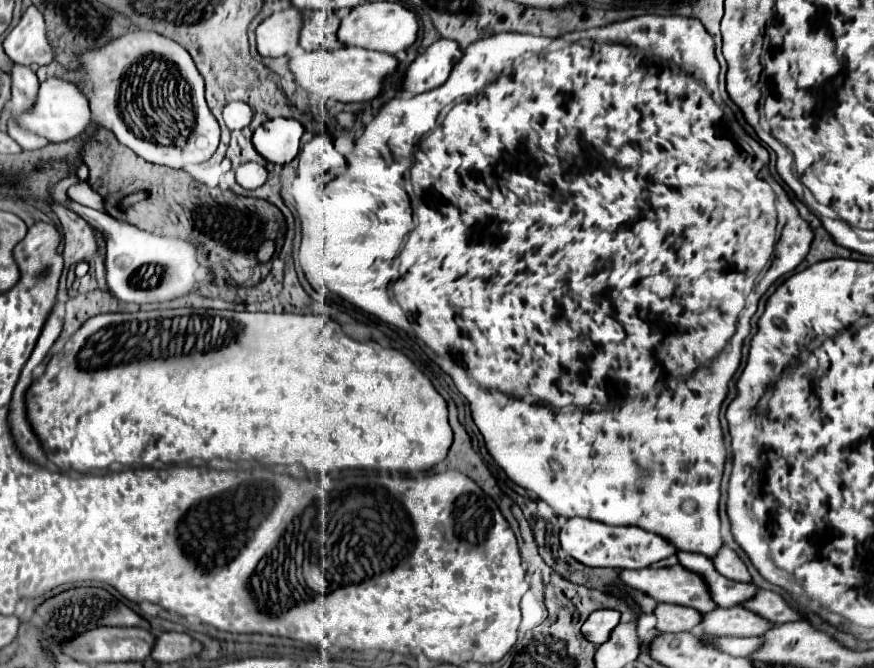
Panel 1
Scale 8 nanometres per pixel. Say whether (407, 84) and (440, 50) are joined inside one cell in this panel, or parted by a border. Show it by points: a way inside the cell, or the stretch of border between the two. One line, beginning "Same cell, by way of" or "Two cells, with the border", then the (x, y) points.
Same cell, by way of (417, 76)

